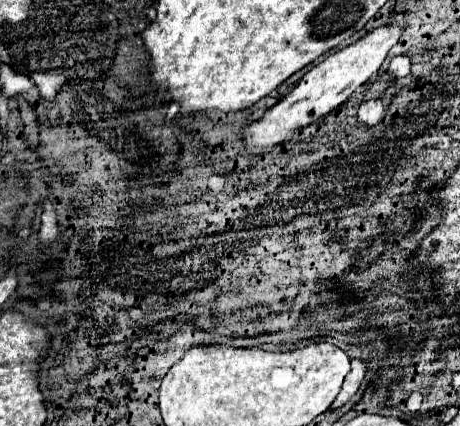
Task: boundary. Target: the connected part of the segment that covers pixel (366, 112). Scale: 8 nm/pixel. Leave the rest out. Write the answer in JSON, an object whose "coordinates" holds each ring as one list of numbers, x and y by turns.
{"coordinates":[[380,99,364,101,358,107,358,121,364,125,376,125,382,121,382,117,384,117,384,105]]}

